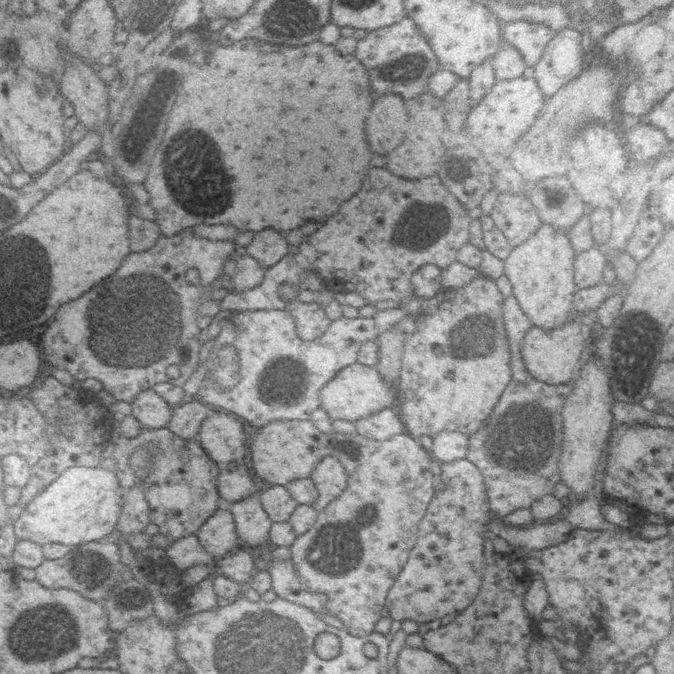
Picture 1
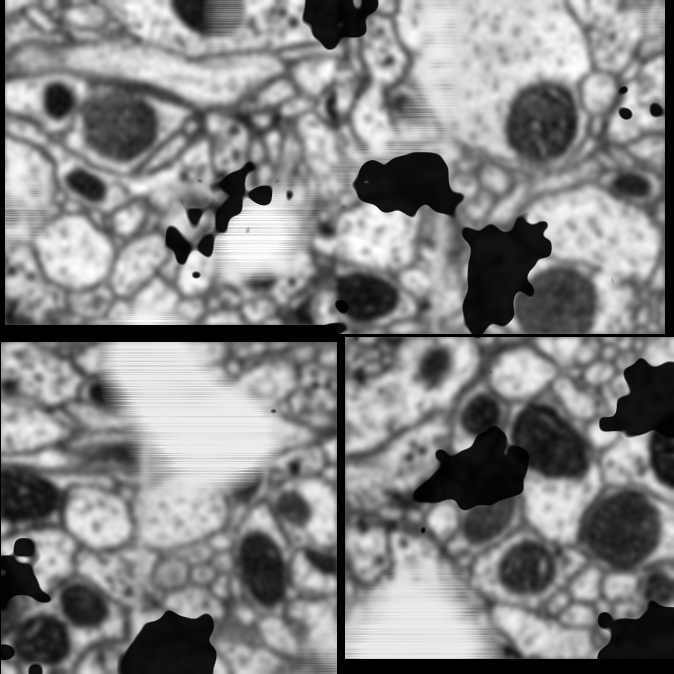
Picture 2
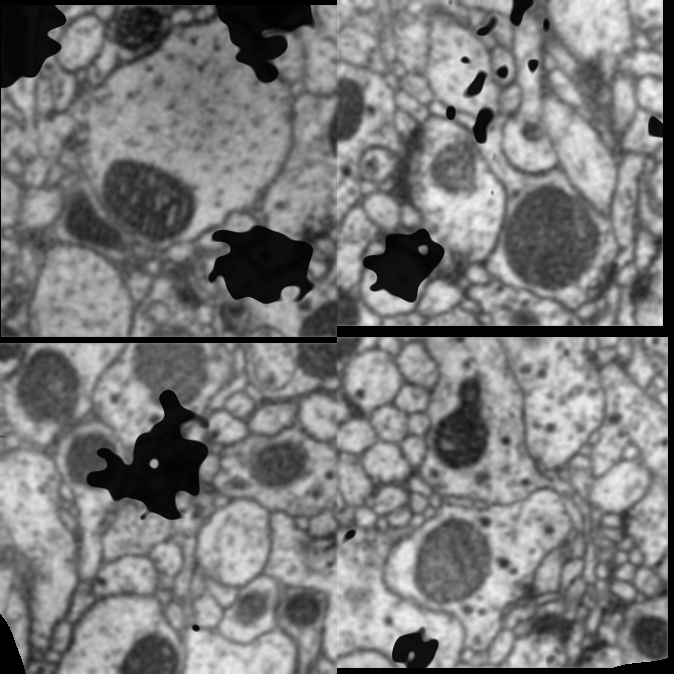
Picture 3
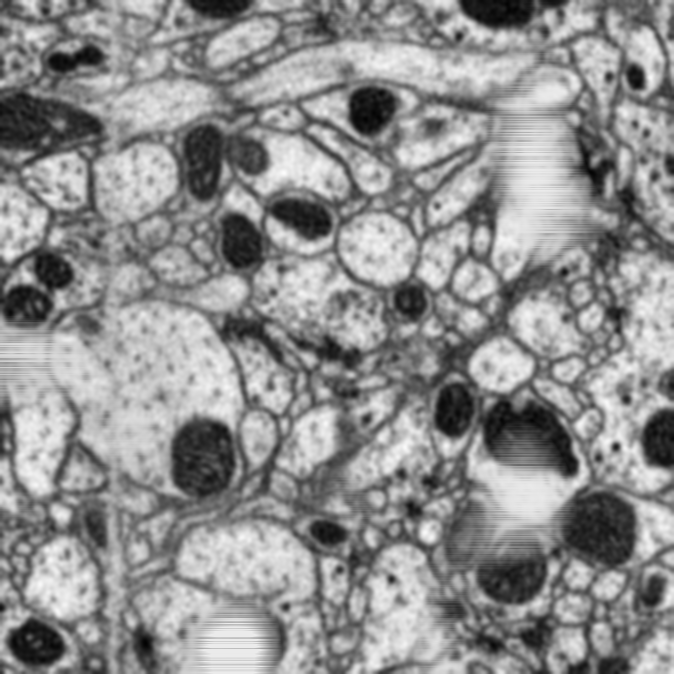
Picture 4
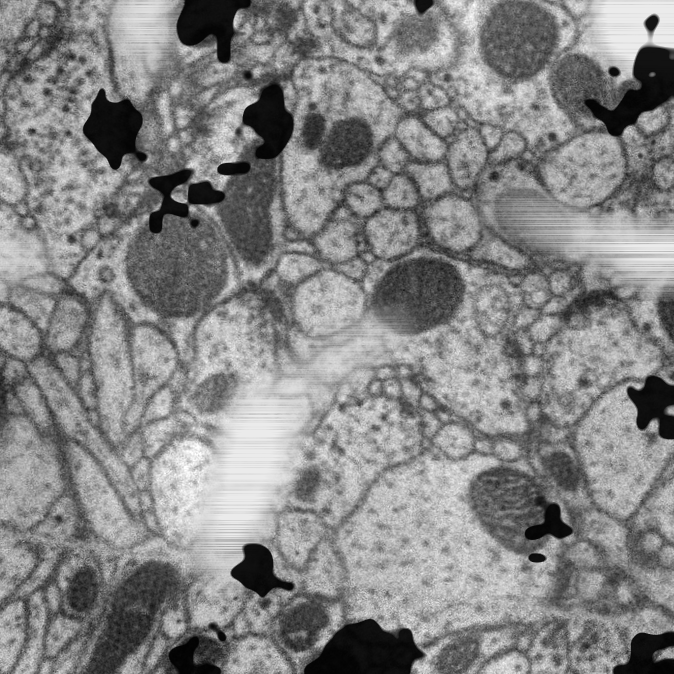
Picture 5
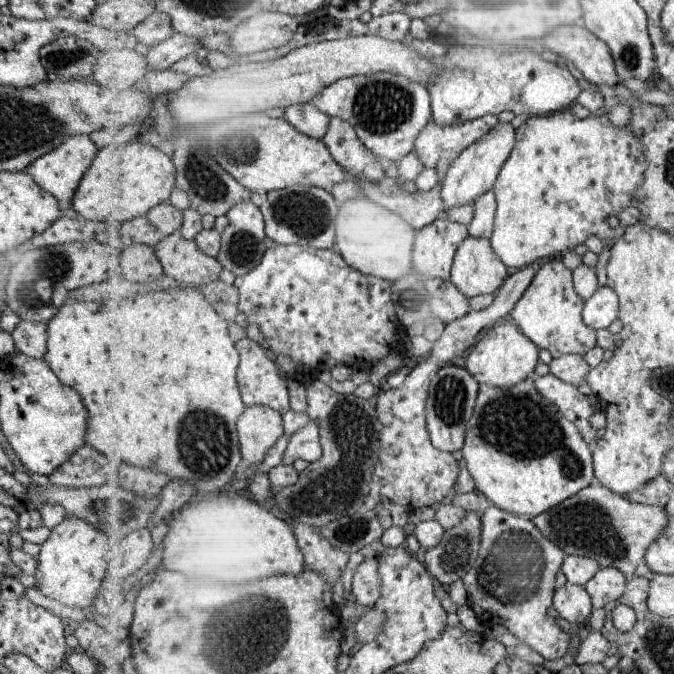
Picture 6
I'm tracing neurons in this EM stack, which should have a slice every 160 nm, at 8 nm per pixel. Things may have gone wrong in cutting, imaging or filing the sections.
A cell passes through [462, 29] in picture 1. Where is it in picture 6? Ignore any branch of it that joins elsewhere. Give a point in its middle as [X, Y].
[4, 209]

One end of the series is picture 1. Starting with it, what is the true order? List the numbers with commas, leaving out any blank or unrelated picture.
1, 3, 5, 2, 4, 6

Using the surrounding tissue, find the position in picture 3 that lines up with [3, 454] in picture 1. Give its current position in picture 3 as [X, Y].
[132, 545]

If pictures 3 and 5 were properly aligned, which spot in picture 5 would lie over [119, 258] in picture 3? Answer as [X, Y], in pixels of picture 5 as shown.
[576, 469]

